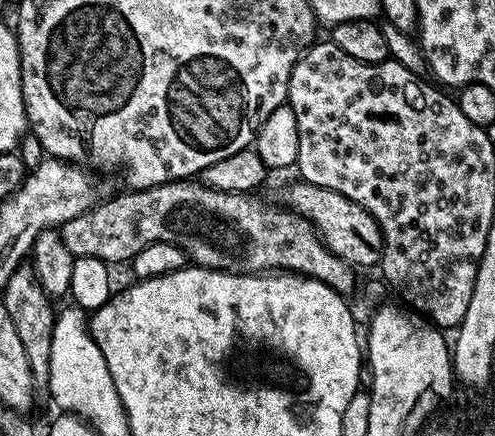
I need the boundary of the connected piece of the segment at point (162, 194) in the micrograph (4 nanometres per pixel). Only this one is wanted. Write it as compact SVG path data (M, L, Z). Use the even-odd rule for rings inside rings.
M196 179L168 181L164 185L124 193L122 197L112 197L109 201L101 200L93 204L92 208L82 215L59 226L60 238L62 243L66 243L66 251L70 251L75 258L99 257L109 263L128 263L134 255L138 255L138 251L150 247L150 243L174 243L174 247L181 249L193 266L202 269L217 269L223 273L287 271L326 283L341 295L353 292L352 284L356 281L355 275L352 274L355 273L353 266L334 256L321 241L311 223L287 207L275 209L274 206L259 201L256 195L218 191Z

